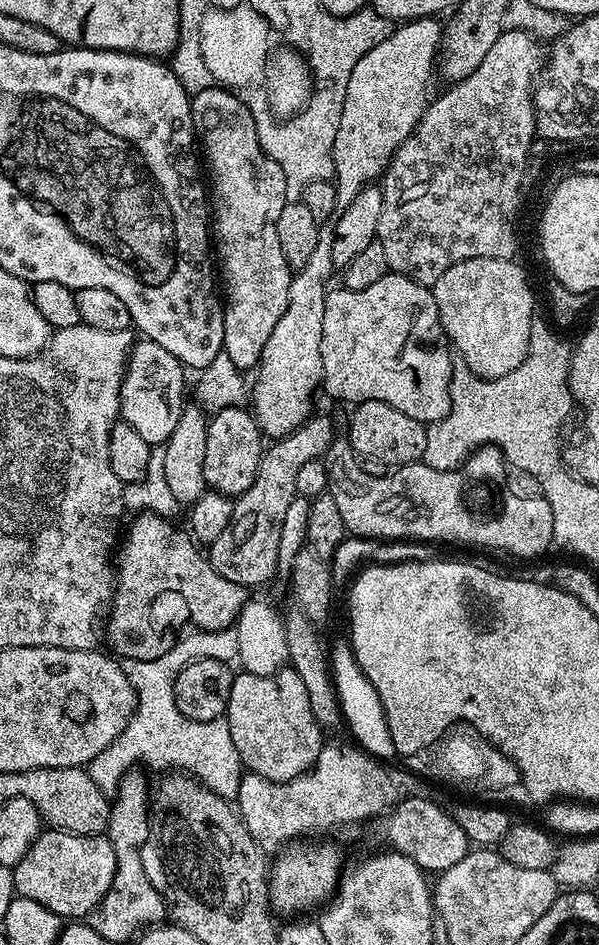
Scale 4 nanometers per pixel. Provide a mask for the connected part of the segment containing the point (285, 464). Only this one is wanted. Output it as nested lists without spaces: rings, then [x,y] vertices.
[[[312,414],[292,432],[273,439],[265,447],[258,462],[258,474],[250,486],[234,500],[234,514],[226,530],[210,545],[210,559],[214,570],[230,582],[245,586],[264,584],[272,575],[277,575],[280,559],[278,546],[282,538],[282,522],[286,510],[297,503],[296,483],[302,465],[318,460],[327,452],[338,432],[328,416]]]

